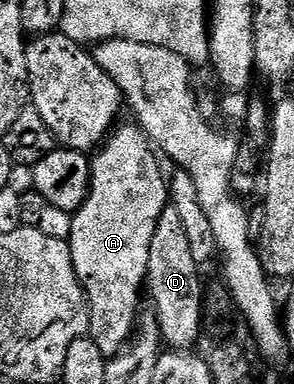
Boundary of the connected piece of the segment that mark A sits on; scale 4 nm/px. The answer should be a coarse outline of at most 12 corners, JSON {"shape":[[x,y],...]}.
{"shape":[[139,126],[91,160],[70,246],[106,357],[132,338],[169,180]]}

